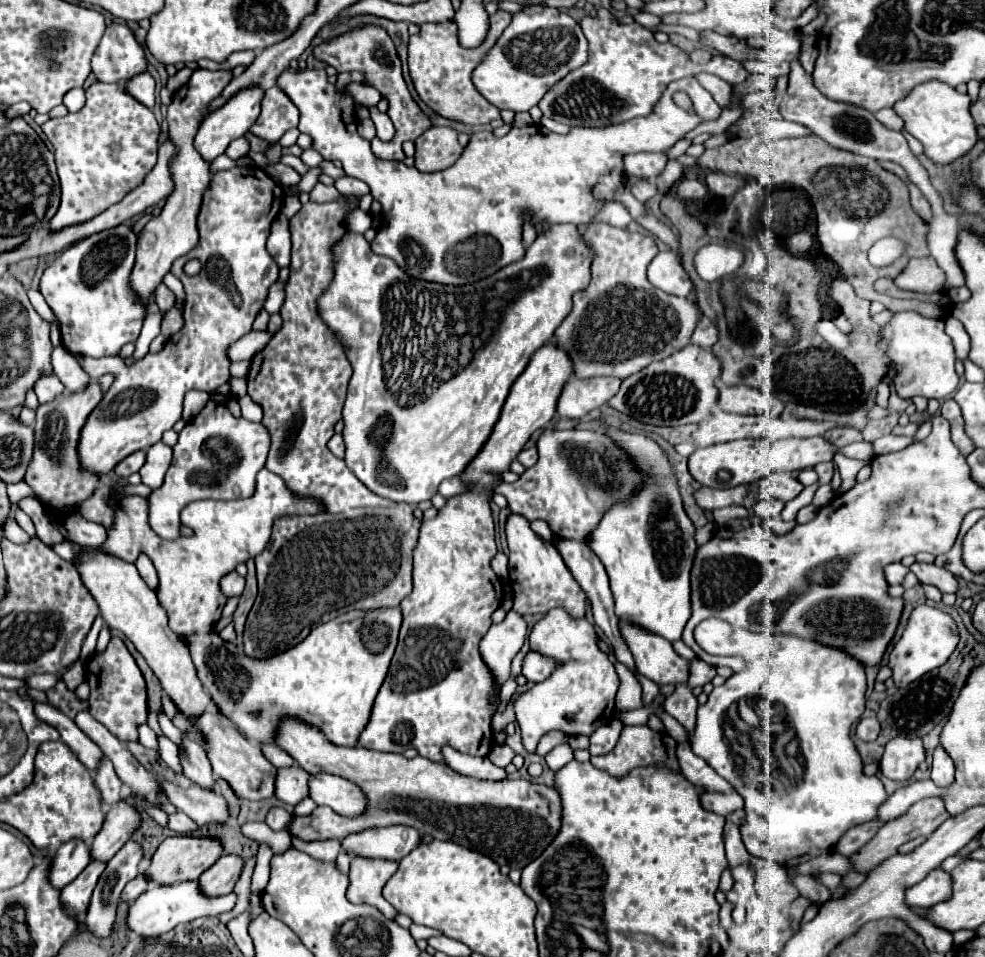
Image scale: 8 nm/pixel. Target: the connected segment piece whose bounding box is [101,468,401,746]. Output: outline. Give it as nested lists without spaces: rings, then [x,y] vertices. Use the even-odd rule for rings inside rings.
[[[263,468],[257,474],[255,494],[247,500],[233,502],[213,502],[201,500],[185,506],[181,512],[181,522],[193,528],[193,536],[177,538],[177,540],[161,540],[153,530],[147,528],[147,498],[141,496],[125,496],[115,508],[113,524],[107,528],[107,540],[101,546],[111,556],[123,558],[127,562],[135,562],[139,554],[147,554],[159,574],[157,598],[165,606],[169,614],[169,628],[183,636],[189,644],[191,660],[197,668],[197,676],[201,684],[207,688],[211,700],[219,708],[219,714],[225,716],[247,740],[257,744],[273,744],[277,738],[277,730],[283,720],[295,718],[305,724],[315,726],[331,744],[335,746],[357,746],[357,734],[365,728],[369,720],[369,710],[373,706],[373,698],[385,680],[389,670],[389,662],[393,658],[397,636],[401,628],[401,610],[399,608],[379,608],[369,612],[355,612],[355,616],[337,616],[327,624],[321,624],[311,630],[311,634],[297,646],[275,654],[271,658],[251,658],[231,650],[231,642],[225,642],[219,632],[215,632],[217,622],[221,620],[223,606],[227,596],[219,588],[219,580],[225,572],[235,570],[237,564],[261,554],[271,538],[271,530],[277,518],[283,516],[313,516],[325,510],[323,502],[317,498],[305,498],[293,494],[293,490],[277,476]]]

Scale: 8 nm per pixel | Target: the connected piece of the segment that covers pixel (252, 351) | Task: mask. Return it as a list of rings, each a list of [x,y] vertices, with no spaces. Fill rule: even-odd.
[[[251,330],[249,334],[245,334],[243,338],[239,338],[237,342],[233,342],[231,348],[227,348],[227,358],[231,362],[241,362],[241,360],[249,360],[253,358],[259,350],[263,350],[267,346],[267,342],[271,340],[271,334],[267,330],[263,332],[257,332],[257,330]]]

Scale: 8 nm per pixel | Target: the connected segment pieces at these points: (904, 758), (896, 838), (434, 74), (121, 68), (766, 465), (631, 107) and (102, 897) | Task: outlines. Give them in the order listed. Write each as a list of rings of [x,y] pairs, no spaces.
[[[897,736],[887,742],[879,766],[887,778],[901,782],[901,780],[909,780],[923,760],[925,760],[925,748],[921,738]]]
[[[925,798],[925,800],[915,802],[903,816],[885,822],[877,830],[877,834],[857,854],[851,856],[851,870],[863,872],[863,874],[869,872],[877,864],[881,864],[883,858],[889,858],[889,856],[897,854],[897,846],[901,846],[901,844],[905,844],[913,838],[919,838],[919,836],[929,836],[933,830],[937,830],[937,826],[941,826],[941,822],[945,822],[945,818],[949,818],[949,814],[947,814],[945,806],[941,804],[941,798]]]
[[[503,10],[489,16],[489,32],[477,48],[463,48],[459,44],[457,24],[453,20],[439,24],[431,22],[421,24],[421,32],[409,38],[409,72],[419,98],[443,118],[449,118],[459,124],[477,126],[477,124],[489,124],[491,120],[499,118],[499,108],[495,108],[481,94],[477,94],[471,82],[471,72],[477,66],[477,60],[485,56],[485,50],[489,50],[489,46],[497,42],[497,38],[505,30],[505,26],[509,26],[509,22],[511,14]]]
[[[111,22],[91,58],[99,82],[127,82],[147,68],[145,52],[123,22]]]
[[[823,436],[817,438],[789,438],[789,440],[733,440],[723,444],[713,444],[707,448],[697,448],[689,456],[689,474],[701,484],[711,488],[733,488],[739,484],[749,484],[765,478],[773,472],[793,472],[803,468],[813,468],[819,462],[833,460],[839,448]]]
[[[601,8],[595,18],[585,16],[579,24],[589,40],[589,60],[571,70],[539,100],[539,108],[545,118],[563,122],[567,126],[605,128],[623,124],[629,118],[645,116],[653,110],[669,82],[697,76],[699,72],[711,72],[729,84],[741,84],[748,76],[747,70],[737,60],[719,52],[711,52],[713,56],[707,64],[697,64],[689,58],[689,52],[673,46],[671,42],[659,44],[653,38],[653,32],[637,22],[617,22],[617,18],[605,8]]]
[[[127,840],[123,848],[107,862],[87,910],[87,928],[105,938],[111,934],[111,924],[115,920],[115,910],[119,904],[119,894],[127,882],[139,874],[139,862],[143,858],[143,848],[135,840]]]

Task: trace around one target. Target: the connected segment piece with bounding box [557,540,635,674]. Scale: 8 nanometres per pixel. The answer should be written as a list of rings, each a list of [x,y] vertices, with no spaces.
[[[559,540],[557,550],[559,550],[561,558],[565,560],[567,568],[571,570],[573,578],[579,582],[579,586],[585,590],[587,598],[591,600],[595,624],[605,632],[607,640],[611,642],[611,648],[613,648],[615,658],[617,658],[621,664],[625,664],[625,666],[635,674],[635,660],[633,660],[633,654],[629,652],[629,648],[625,646],[625,638],[621,638],[623,634],[621,634],[621,628],[619,628],[619,620],[617,620],[617,616],[613,614],[613,596],[611,596],[611,590],[609,590],[609,578],[607,578],[607,572],[605,572],[605,568],[603,568],[601,560],[597,558],[597,554],[593,554],[593,550],[587,546],[587,542]]]

